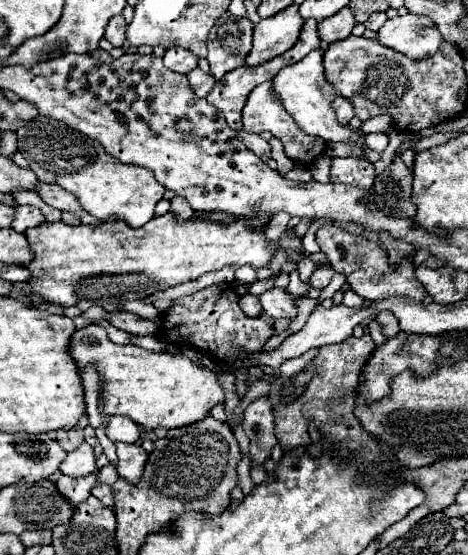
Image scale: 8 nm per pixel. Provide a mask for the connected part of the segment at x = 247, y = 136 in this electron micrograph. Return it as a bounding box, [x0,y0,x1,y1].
[237,130,271,158]

